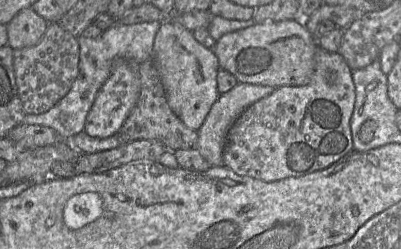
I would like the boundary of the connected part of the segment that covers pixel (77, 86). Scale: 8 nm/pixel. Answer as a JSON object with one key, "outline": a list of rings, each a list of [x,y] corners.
{"outline":[[[145,22],[132,25],[116,25],[103,31],[96,38],[76,37],[79,43],[79,72],[69,92],[50,110],[42,114],[26,114],[22,123],[42,125],[52,128],[59,137],[71,144],[80,153],[96,153],[120,146],[117,135],[106,138],[92,137],[84,130],[85,120],[95,97],[108,79],[116,58],[125,58],[129,62],[141,64],[153,59],[153,45],[161,22]]]}

